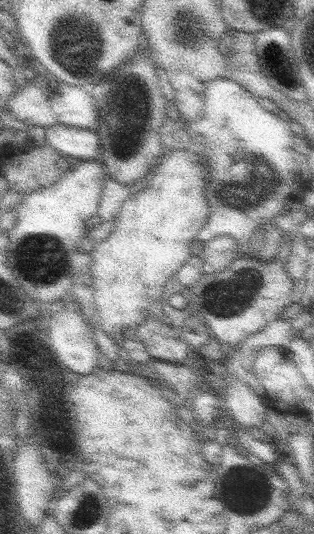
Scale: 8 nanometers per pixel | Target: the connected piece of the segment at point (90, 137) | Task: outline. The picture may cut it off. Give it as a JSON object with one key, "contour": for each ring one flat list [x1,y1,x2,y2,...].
{"contour":[[51,126,45,132,45,142,57,152,71,156,73,162,95,158,99,154,99,138,89,128]]}

